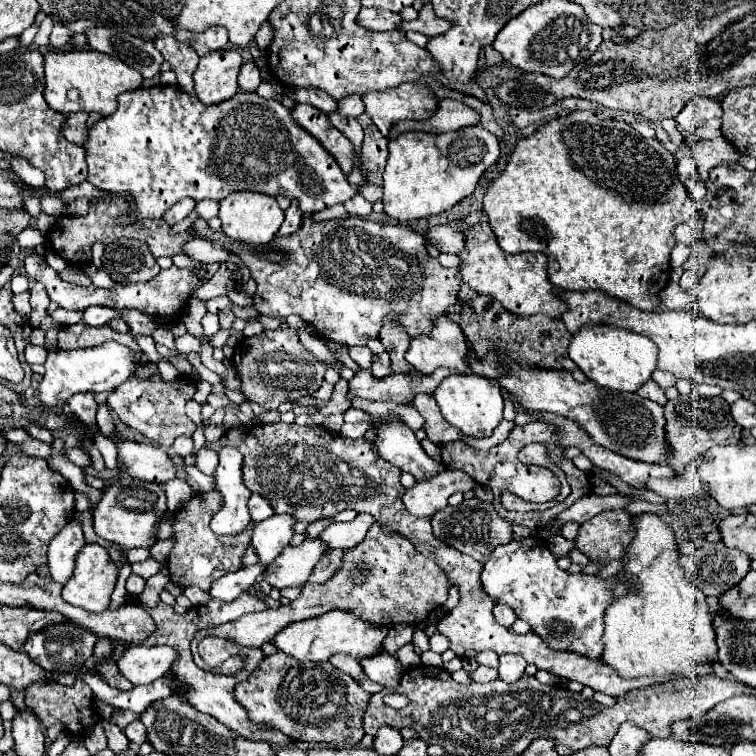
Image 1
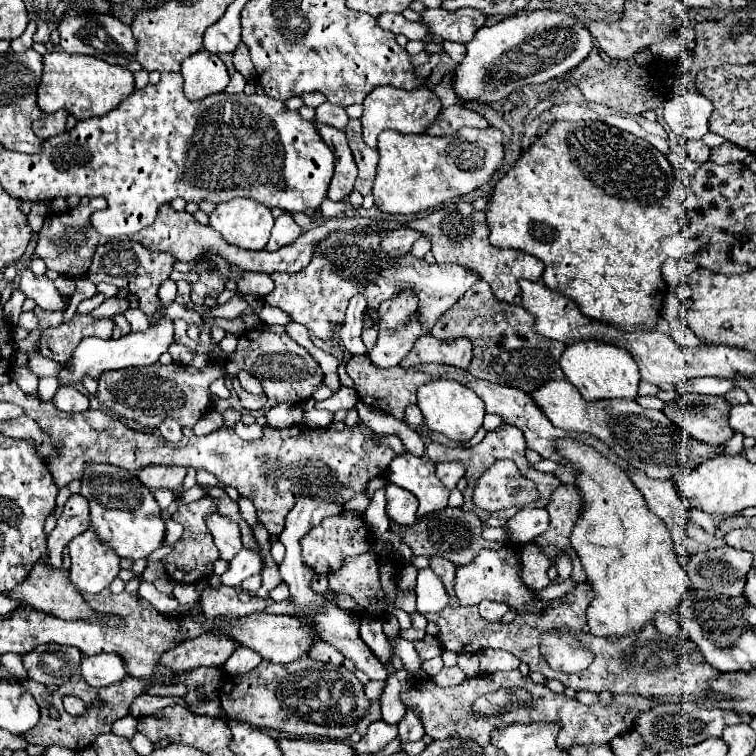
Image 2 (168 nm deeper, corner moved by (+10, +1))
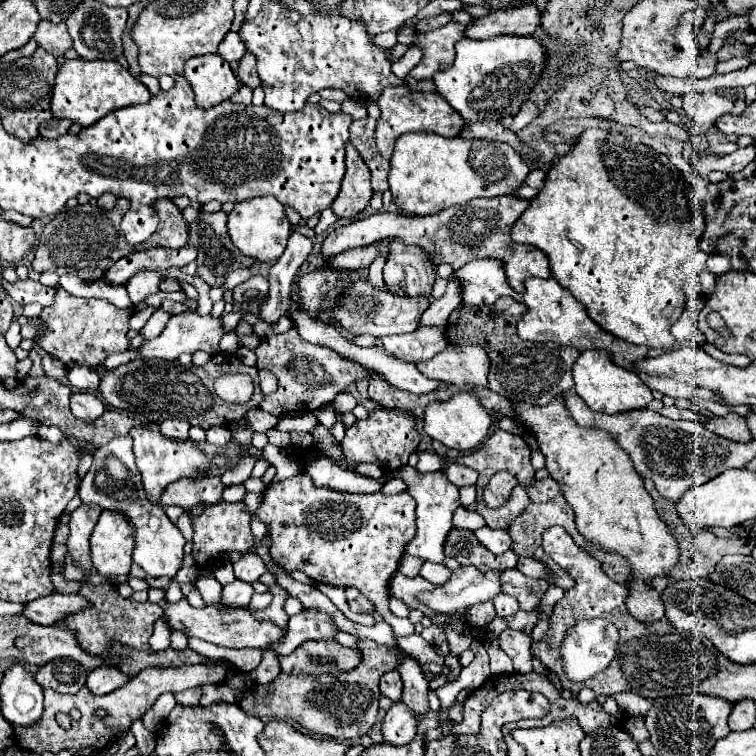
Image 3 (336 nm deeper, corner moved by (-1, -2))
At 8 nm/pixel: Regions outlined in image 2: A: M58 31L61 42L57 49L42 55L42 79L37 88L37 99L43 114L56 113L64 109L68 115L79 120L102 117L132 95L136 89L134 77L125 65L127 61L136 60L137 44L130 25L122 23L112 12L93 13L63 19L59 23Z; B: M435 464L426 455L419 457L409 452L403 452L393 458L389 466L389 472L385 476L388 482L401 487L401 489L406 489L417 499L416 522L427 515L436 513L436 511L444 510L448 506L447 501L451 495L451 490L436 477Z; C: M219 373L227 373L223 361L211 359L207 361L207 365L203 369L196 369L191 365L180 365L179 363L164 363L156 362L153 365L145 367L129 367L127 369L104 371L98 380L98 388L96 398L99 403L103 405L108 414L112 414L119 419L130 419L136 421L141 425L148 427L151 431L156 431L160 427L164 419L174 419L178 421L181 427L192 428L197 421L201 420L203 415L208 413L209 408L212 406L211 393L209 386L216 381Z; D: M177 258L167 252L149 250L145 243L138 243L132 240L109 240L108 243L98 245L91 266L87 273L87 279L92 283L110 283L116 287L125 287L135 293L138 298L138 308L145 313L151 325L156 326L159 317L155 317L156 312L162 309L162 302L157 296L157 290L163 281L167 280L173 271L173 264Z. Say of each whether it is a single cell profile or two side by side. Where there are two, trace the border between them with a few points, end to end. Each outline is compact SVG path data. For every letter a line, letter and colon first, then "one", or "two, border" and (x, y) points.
A: two, border (57, 49), (70, 53), (89, 54), (111, 64), (121, 64), (124, 66)
B: one
C: one
D: one

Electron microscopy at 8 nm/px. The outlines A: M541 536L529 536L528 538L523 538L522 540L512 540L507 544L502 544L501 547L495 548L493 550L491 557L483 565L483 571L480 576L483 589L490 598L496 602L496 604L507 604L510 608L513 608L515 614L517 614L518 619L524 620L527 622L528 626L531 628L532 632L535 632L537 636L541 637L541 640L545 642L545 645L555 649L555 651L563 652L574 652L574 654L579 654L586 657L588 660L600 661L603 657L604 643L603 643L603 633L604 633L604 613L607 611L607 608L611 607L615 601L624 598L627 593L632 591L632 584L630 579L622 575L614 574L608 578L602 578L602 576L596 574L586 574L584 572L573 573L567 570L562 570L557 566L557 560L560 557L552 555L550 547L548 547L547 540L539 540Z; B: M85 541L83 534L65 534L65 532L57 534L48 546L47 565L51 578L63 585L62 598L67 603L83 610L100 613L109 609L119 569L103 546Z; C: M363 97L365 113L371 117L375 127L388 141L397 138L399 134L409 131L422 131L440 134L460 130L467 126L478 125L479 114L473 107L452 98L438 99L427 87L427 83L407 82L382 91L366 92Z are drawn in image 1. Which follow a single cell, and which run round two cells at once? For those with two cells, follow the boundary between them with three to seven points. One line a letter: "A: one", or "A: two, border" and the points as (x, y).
A: one
B: two, border (86, 543), (76, 554), (72, 575), (63, 585)
C: two, border (438, 99), (436, 108), (429, 117), (425, 119), (400, 119), (391, 125), (388, 136)

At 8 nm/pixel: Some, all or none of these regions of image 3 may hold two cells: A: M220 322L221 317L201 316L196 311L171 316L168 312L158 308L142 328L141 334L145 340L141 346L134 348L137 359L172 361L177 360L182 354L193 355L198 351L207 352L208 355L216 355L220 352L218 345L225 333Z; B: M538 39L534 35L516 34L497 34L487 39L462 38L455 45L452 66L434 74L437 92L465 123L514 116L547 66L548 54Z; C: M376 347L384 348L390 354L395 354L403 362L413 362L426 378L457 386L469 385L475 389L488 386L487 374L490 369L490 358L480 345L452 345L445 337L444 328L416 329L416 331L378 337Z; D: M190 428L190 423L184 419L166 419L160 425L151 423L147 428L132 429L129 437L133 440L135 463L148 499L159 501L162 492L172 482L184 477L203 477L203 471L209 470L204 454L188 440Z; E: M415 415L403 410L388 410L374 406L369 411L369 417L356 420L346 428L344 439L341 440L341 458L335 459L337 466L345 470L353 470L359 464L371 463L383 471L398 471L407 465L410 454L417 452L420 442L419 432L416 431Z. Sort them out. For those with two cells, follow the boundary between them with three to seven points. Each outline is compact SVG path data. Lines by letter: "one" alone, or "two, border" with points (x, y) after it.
A: two, border (171, 316), (158, 334), (145, 340)
B: one
C: two, border (449, 345), (446, 345), (439, 352), (419, 361), (415, 365)
D: two, border (159, 425), (158, 429), (164, 435), (179, 440), (187, 440)
E: one

